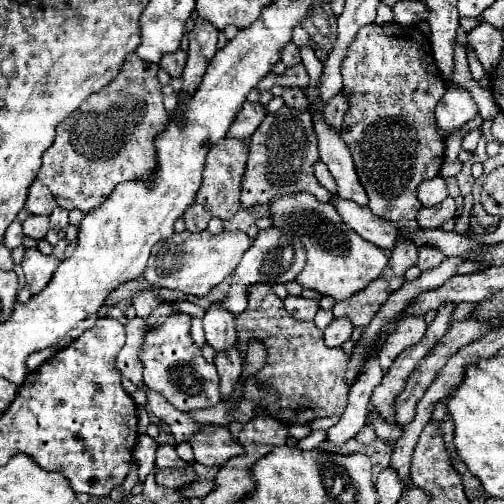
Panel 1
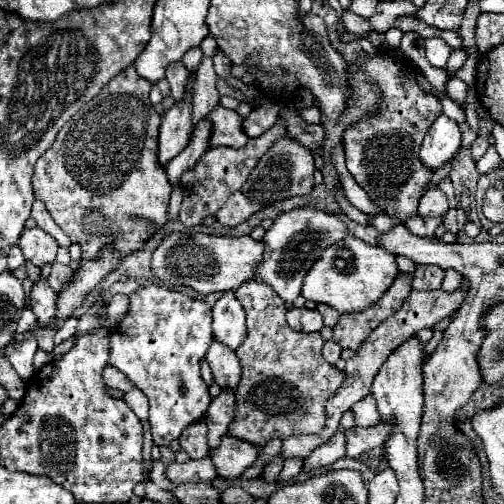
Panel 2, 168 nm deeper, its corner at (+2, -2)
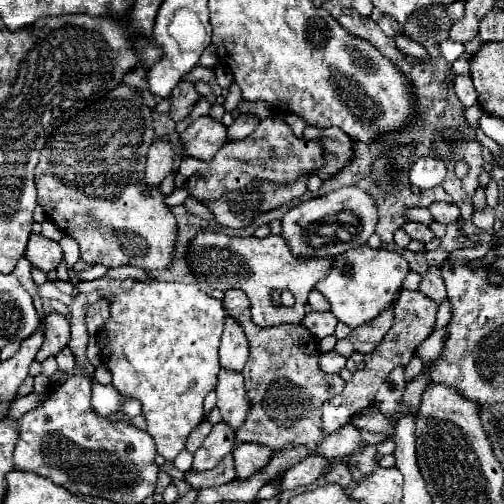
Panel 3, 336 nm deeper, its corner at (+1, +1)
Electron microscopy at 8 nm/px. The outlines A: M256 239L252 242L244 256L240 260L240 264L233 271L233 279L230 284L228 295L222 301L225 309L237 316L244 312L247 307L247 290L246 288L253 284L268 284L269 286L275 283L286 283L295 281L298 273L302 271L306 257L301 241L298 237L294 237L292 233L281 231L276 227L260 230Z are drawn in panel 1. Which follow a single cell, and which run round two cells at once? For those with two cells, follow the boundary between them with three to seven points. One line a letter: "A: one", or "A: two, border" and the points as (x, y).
A: one

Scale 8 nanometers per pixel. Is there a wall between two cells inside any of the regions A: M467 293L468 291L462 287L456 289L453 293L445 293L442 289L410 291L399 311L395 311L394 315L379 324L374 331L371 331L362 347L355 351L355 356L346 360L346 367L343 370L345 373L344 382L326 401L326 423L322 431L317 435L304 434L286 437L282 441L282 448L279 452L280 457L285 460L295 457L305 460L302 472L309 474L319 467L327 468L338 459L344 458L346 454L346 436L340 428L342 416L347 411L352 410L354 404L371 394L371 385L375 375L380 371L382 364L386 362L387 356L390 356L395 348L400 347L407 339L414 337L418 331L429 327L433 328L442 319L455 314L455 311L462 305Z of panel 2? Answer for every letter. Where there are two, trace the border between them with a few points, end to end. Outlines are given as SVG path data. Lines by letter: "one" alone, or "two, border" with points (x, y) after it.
A: two, border (340, 430), (318, 446), (305, 460)

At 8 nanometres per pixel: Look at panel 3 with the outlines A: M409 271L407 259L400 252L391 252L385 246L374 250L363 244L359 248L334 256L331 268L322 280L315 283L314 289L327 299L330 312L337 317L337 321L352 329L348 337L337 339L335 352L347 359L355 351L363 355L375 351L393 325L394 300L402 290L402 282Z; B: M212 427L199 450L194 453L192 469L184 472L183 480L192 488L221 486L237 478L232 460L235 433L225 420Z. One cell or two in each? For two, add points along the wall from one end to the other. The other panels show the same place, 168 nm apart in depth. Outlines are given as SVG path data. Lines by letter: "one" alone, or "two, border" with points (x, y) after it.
A: two, border (393, 305), (391, 304), (374, 318), (352, 329)
B: two, border (231, 453), (228, 453), (212, 468), (203, 471), (191, 469)

